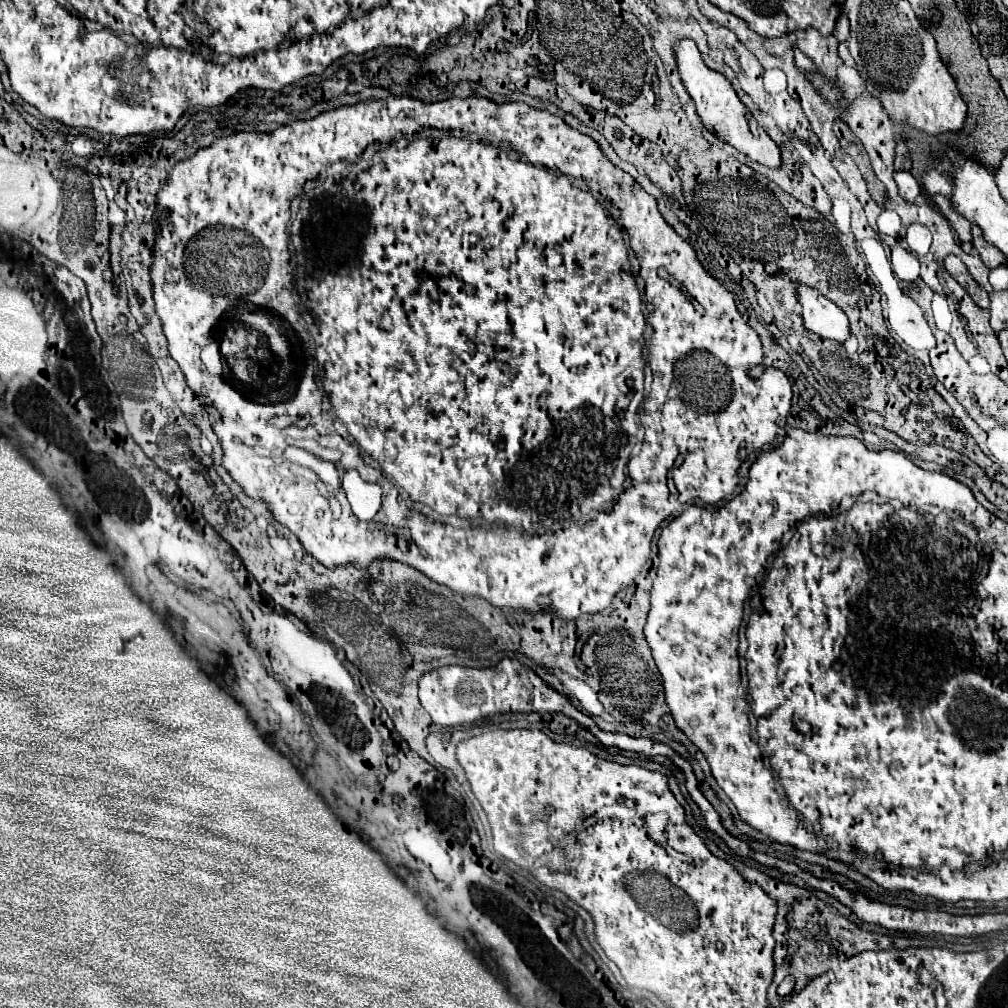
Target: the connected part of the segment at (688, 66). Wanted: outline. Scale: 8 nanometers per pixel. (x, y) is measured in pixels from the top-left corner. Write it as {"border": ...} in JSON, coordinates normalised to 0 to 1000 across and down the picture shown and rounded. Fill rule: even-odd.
{"border":[[[685,39],[673,41],[671,61],[673,61],[673,70],[677,74],[677,82],[679,82],[681,90],[685,92],[685,96],[688,98],[690,110],[692,110],[698,126],[702,130],[706,130],[712,138],[716,138],[716,140],[724,142],[726,146],[730,146],[734,152],[738,152],[746,160],[750,160],[758,166],[764,166],[764,168],[774,168],[776,166],[774,146],[762,136],[762,132],[742,112],[742,108],[732,98],[730,90],[726,88],[722,78],[716,72],[706,70],[706,68],[700,66],[700,63],[696,61],[696,55],[694,55],[692,47],[688,45],[688,41],[685,41]]]}

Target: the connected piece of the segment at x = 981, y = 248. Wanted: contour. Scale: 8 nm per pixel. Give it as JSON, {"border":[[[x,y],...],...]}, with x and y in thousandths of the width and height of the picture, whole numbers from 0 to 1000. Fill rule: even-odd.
{"border":[[[968,223],[964,225],[964,241],[966,241],[968,249],[972,251],[976,263],[978,263],[980,267],[986,267],[986,265],[998,261],[998,255],[996,255],[986,243],[982,243],[982,241],[976,239],[976,235],[974,235],[974,227],[968,225]]]}

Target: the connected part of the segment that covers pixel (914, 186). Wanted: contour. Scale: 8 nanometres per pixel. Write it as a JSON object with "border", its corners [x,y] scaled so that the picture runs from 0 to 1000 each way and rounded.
{"border":[[[889,170],[887,178],[889,178],[889,184],[891,184],[891,189],[893,189],[895,197],[901,199],[901,201],[909,201],[911,195],[913,195],[911,180],[901,170]]]}

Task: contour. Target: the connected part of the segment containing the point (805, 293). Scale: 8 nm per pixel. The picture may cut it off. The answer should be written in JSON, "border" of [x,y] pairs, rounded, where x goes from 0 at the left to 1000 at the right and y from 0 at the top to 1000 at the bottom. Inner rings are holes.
{"border":[[[794,285],[792,297],[798,307],[796,314],[798,314],[800,326],[804,326],[806,330],[817,336],[825,336],[831,340],[837,340],[839,336],[845,334],[843,320],[837,309],[817,293],[813,293],[810,287]]]}

